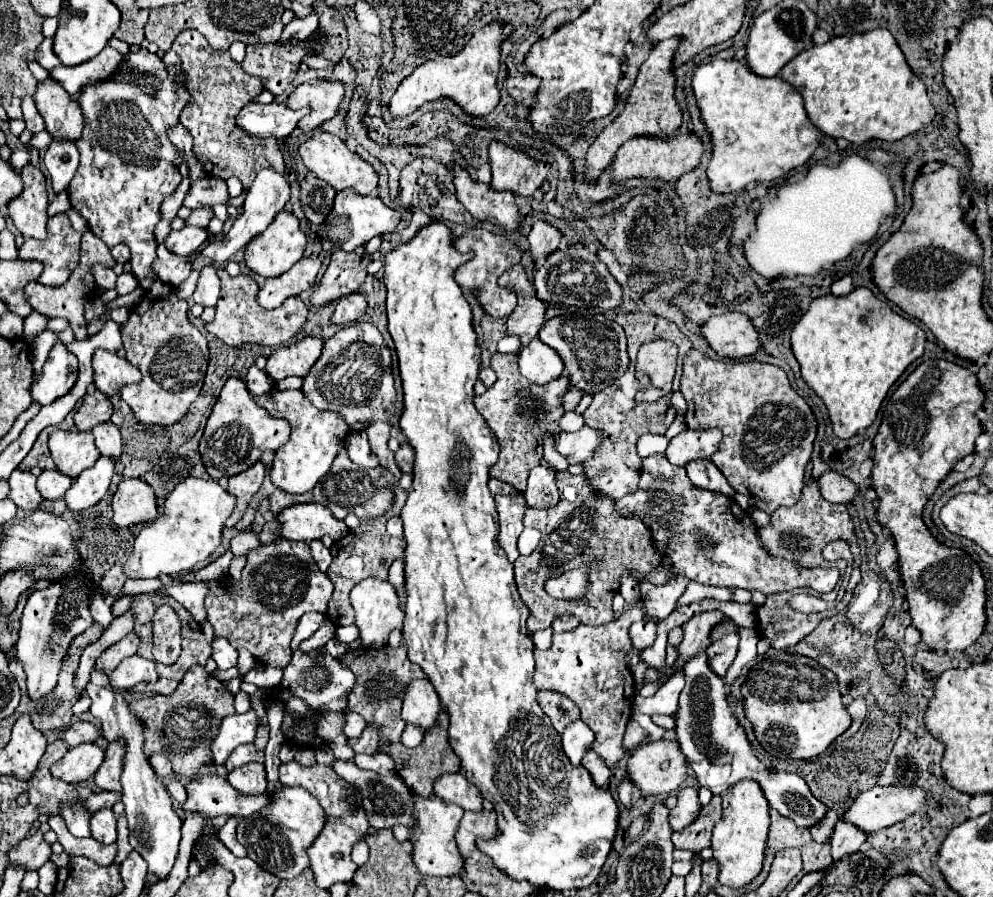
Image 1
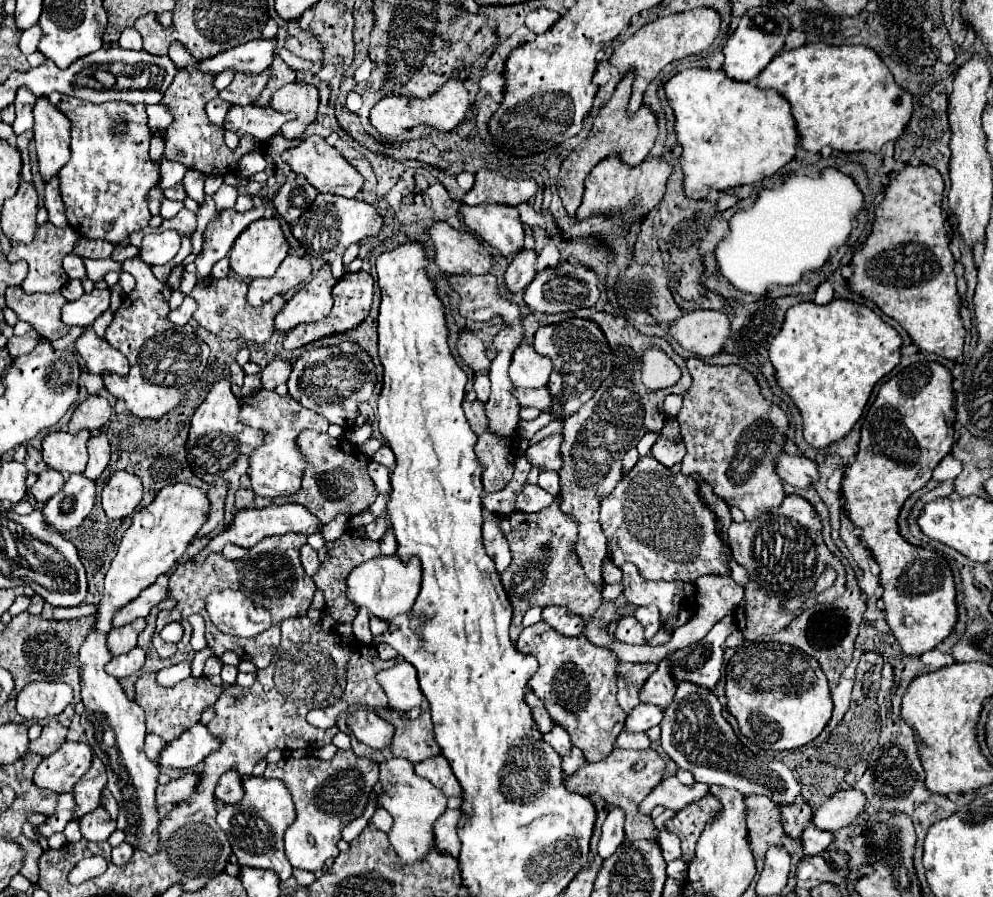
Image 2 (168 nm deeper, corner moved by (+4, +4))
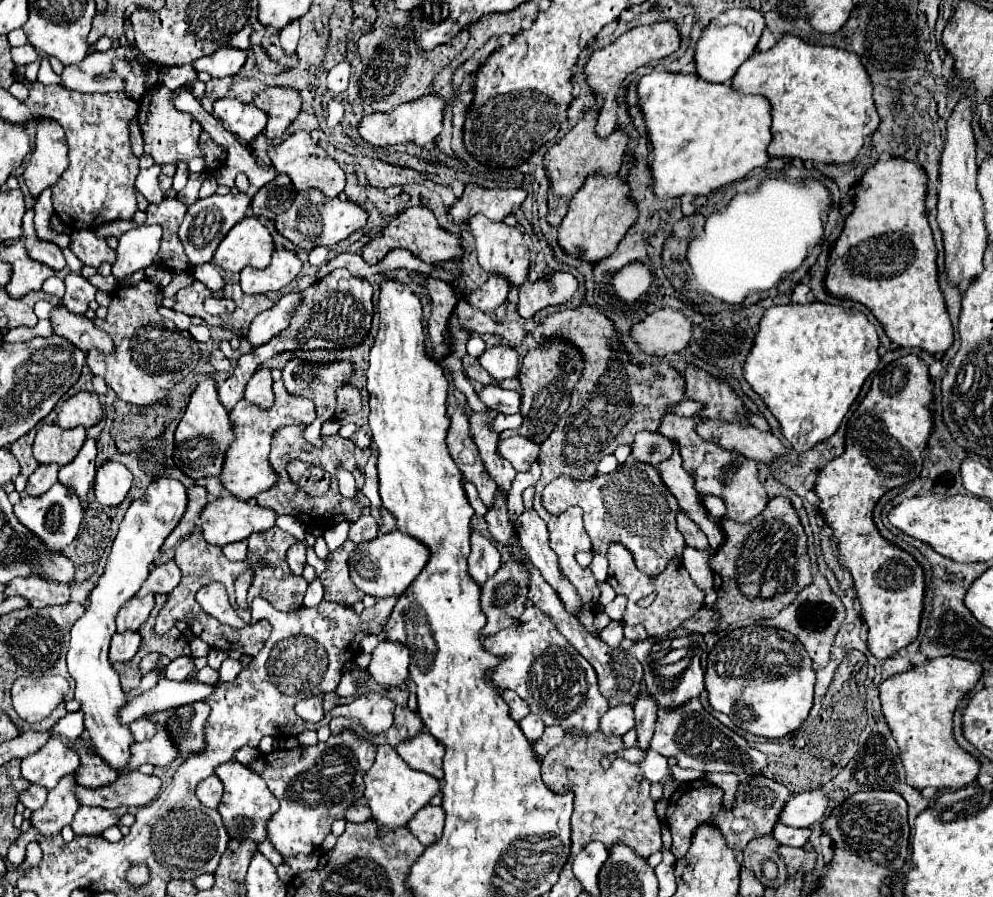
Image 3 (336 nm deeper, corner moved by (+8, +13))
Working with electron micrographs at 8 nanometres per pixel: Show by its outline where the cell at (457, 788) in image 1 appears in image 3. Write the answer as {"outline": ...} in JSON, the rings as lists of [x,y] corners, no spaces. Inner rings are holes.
{"outline":[[[419,731],[413,739],[407,739],[403,743],[399,743],[395,747],[395,751],[401,755],[401,759],[417,769],[417,771],[425,771],[437,779],[441,779],[441,759],[443,759],[443,747],[439,747],[439,743],[435,743],[437,739],[433,739],[433,735],[429,735],[429,731]]]}

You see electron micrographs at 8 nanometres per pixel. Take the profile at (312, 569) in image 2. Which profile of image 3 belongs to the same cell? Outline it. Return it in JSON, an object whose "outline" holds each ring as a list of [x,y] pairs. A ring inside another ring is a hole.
{"outline":[[[295,543],[293,547],[289,547],[287,563],[289,563],[289,569],[293,571],[293,575],[303,573],[303,567],[305,567],[305,543]]]}

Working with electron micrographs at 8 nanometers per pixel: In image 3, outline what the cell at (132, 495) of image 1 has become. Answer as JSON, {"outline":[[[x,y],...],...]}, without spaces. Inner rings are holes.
{"outline":[[[115,461],[103,463],[97,469],[95,485],[93,485],[93,491],[97,487],[97,501],[107,507],[119,505],[125,499],[131,487],[131,481],[133,481],[133,475],[123,463],[115,463]]]}

